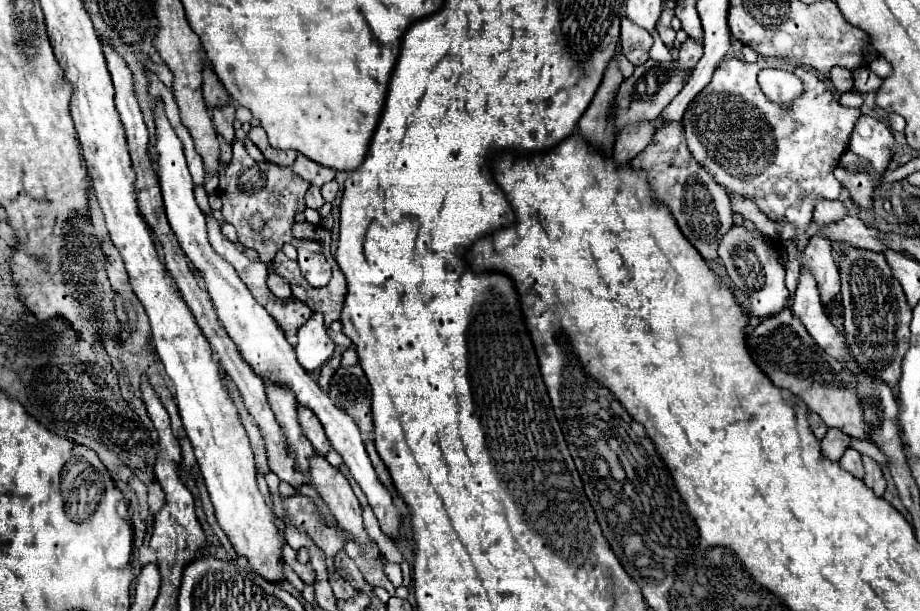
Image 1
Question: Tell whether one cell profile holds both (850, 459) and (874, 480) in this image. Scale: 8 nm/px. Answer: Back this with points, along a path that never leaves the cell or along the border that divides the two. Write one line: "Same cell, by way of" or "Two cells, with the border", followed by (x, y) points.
Two cells, with the border (861, 455), (863, 468), (865, 469), (862, 480)

